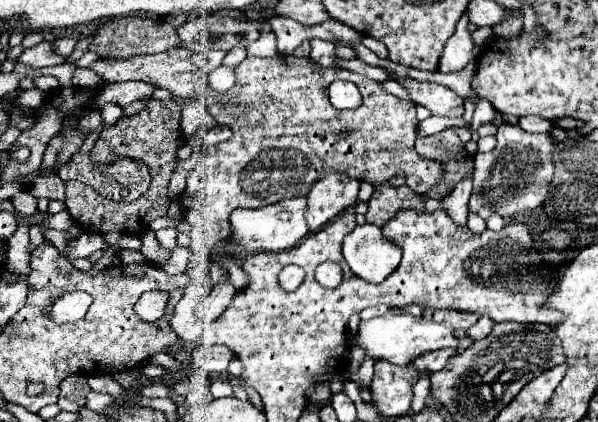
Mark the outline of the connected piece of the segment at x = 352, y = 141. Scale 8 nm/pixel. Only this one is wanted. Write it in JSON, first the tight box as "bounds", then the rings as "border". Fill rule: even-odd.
{"bounds":[182,56,442,254],"border":[[[272,56],[272,58],[246,58],[236,68],[236,84],[234,88],[222,96],[222,102],[234,102],[244,108],[242,116],[230,114],[216,114],[216,118],[228,126],[232,126],[232,138],[210,146],[196,168],[186,178],[186,190],[182,192],[182,218],[192,224],[190,232],[190,250],[194,254],[208,254],[212,246],[220,240],[230,236],[228,216],[236,208],[260,208],[284,198],[306,196],[314,182],[322,180],[322,176],[330,172],[354,176],[360,182],[370,182],[378,186],[398,172],[406,174],[406,184],[412,188],[414,194],[426,194],[438,180],[442,180],[442,164],[438,160],[426,160],[414,152],[416,142],[416,104],[400,100],[388,94],[378,82],[348,72],[348,70],[334,70],[322,68],[310,58],[296,58],[296,56]],[[338,80],[350,80],[358,86],[364,104],[358,110],[336,110],[328,100],[328,86]],[[338,132],[346,132],[346,136],[338,136]]]}

